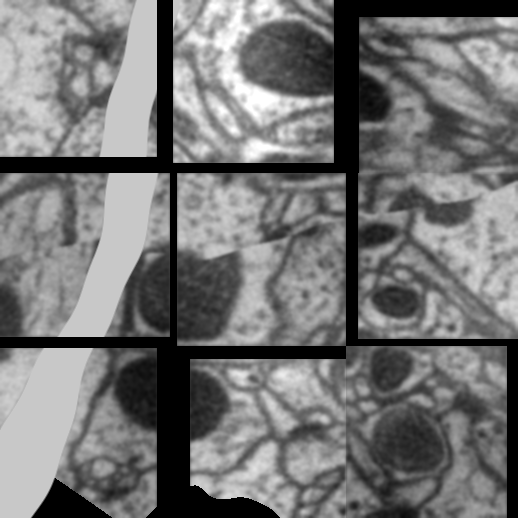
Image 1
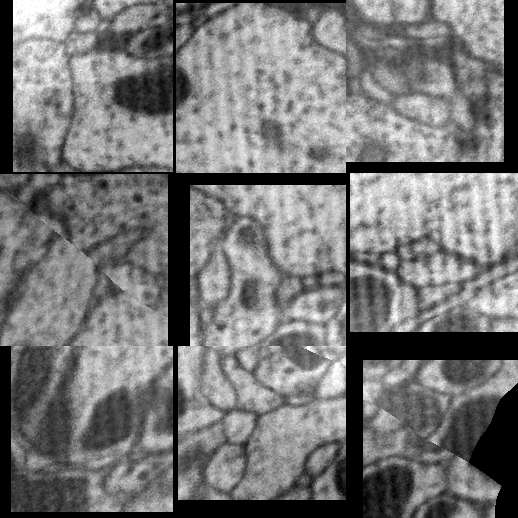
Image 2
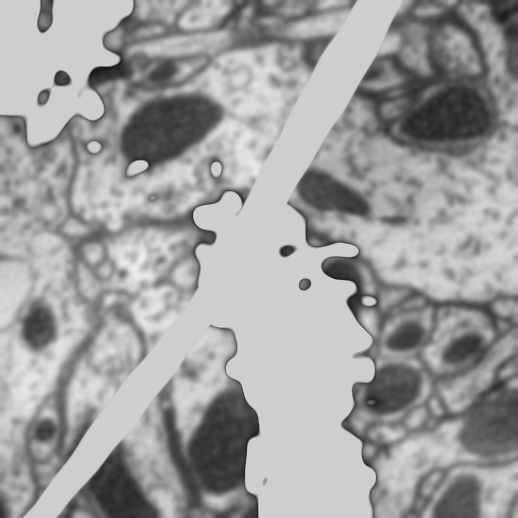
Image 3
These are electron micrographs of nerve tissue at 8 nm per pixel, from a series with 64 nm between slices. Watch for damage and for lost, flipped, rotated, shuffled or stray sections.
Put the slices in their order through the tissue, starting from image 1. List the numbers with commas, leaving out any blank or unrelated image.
1, 3, 2

